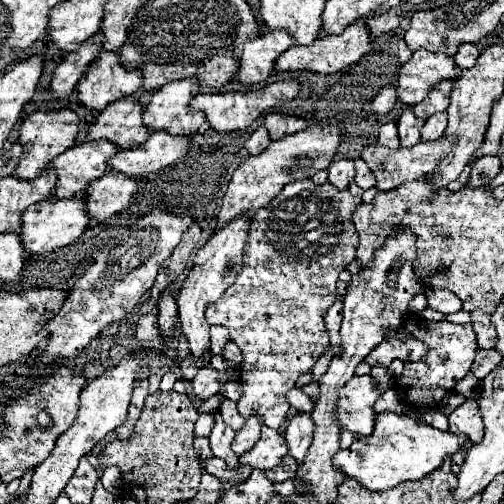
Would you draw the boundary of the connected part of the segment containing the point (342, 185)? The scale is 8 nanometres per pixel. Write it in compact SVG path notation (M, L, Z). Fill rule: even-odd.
M337 160L327 168L327 182L333 184L337 190L345 190L349 182L353 182L353 176L353 160Z

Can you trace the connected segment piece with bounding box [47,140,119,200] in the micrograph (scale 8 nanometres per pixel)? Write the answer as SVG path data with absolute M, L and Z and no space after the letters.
M95 140L71 146L67 152L59 154L47 166L47 170L55 170L57 174L53 198L65 200L81 194L93 180L107 172L107 160L117 154L117 150L119 148L109 140Z

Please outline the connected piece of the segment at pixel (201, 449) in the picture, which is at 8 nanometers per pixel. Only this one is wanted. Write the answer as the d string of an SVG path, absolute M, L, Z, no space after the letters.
M195 438L195 442L193 442L195 446L195 452L197 452L197 456L199 456L199 464L201 464L201 470L203 470L203 464L205 464L205 460L209 460L213 454L211 454L211 448L209 448L209 438Z

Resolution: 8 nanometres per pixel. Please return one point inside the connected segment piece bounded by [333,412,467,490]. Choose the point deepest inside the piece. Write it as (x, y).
(399, 449)

